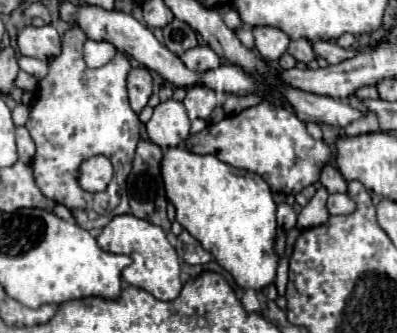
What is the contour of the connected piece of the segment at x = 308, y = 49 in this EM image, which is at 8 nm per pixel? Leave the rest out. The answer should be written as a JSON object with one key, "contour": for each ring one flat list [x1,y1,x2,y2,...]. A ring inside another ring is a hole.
{"contour":[[305,38,293,40,293,42,289,44,289,54,291,54,297,62,303,62,303,64,309,64,311,60,317,58,317,56,315,56,315,50,313,50,313,44,311,44,309,40,305,40]]}

